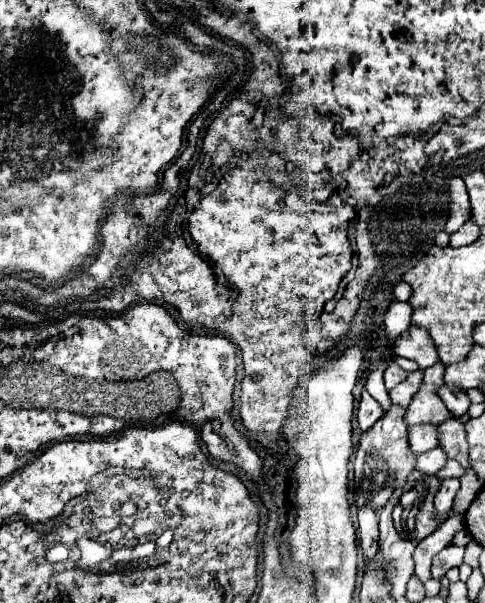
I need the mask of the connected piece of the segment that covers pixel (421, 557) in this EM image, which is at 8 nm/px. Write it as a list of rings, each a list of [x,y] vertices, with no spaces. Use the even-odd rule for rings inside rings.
[[[450,516],[434,534],[430,534],[426,540],[422,540],[422,544],[418,544],[416,552],[414,552],[414,562],[416,562],[416,576],[426,582],[432,578],[430,574],[430,566],[432,566],[432,558],[446,548],[452,542],[452,536],[456,532],[460,532],[464,528],[464,516]]]

